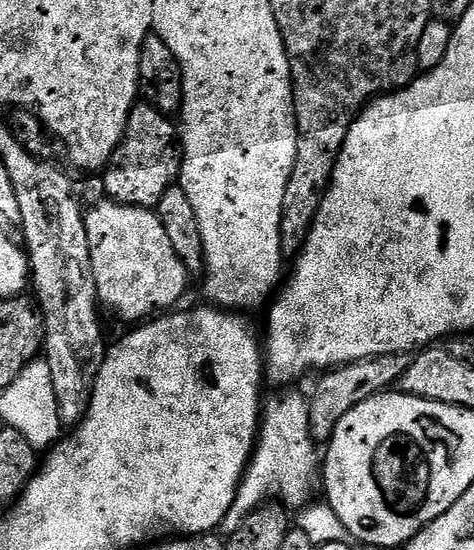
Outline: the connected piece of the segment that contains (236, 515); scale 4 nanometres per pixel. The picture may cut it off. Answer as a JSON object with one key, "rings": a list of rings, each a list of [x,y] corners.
{"rings":[[[286,390],[283,396],[278,396],[275,400],[267,399],[264,404],[264,411],[260,421],[260,431],[256,441],[253,456],[246,470],[246,475],[242,478],[242,483],[238,485],[238,493],[228,514],[222,519],[220,528],[226,534],[231,534],[240,530],[241,524],[261,506],[271,499],[273,492],[279,492],[283,496],[287,505],[292,504],[296,510],[301,510],[315,499],[314,495],[320,492],[320,452],[316,449],[315,441],[310,438],[310,402],[305,395],[298,392]]]}

